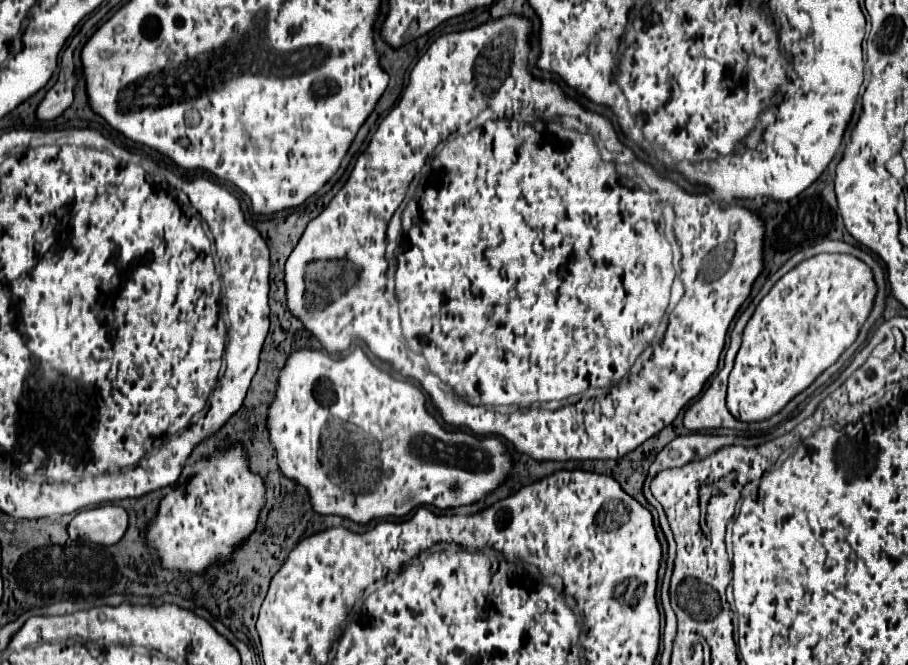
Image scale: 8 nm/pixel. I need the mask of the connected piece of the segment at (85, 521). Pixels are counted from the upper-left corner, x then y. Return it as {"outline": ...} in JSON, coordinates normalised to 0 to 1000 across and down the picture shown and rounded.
{"outline":[[[107,761],[89,767],[76,788],[74,803],[80,812],[105,818],[127,818],[140,797],[140,770],[133,761]]]}

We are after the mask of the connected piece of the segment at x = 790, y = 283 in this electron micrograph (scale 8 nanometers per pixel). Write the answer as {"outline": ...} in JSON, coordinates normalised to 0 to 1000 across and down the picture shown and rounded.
{"outline":[[[900,382],[869,406],[849,439],[836,454],[831,472],[820,490],[818,517],[803,562],[801,614],[816,635],[847,632],[860,620],[878,592],[889,586],[900,565],[917,550],[924,535],[944,511],[948,490],[957,478],[966,445],[966,427],[959,403],[937,382]]]}

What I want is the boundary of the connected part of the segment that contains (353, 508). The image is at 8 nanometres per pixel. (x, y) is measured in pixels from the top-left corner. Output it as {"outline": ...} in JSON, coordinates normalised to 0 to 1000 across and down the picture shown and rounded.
{"outline":[[[340,523],[318,532],[307,565],[307,586],[296,611],[294,641],[309,710],[340,737],[345,767],[373,773],[398,788],[411,779],[446,776],[461,761],[501,764],[525,755],[545,737],[563,710],[563,689],[547,659],[525,659],[517,650],[492,647],[481,638],[468,620],[466,589],[417,556],[398,523],[376,538]]]}

